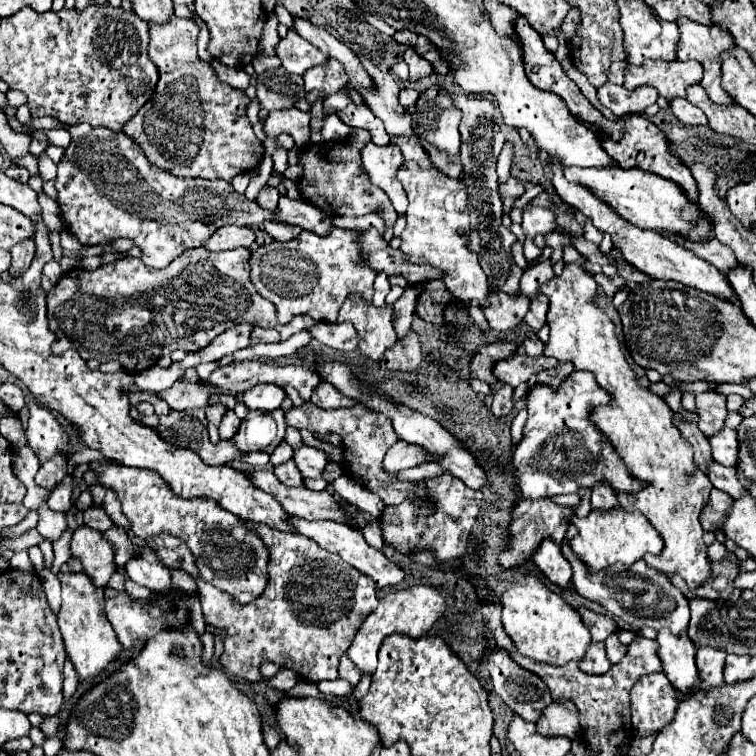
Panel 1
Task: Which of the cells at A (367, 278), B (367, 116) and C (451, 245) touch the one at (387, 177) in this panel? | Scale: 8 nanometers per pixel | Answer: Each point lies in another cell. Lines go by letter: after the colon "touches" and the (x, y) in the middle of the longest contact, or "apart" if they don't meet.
A: apart
B: touches (379, 144)
C: touches (402, 187)

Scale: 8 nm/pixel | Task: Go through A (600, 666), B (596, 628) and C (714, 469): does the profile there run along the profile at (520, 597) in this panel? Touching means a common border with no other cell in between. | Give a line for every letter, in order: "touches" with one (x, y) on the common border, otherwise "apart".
A: touches (585, 653)
B: touches (584, 624)
C: apart

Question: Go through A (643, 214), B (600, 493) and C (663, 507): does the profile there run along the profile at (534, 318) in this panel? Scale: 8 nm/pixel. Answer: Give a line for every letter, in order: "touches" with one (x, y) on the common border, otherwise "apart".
A: apart
B: apart
C: touches (548, 305)

